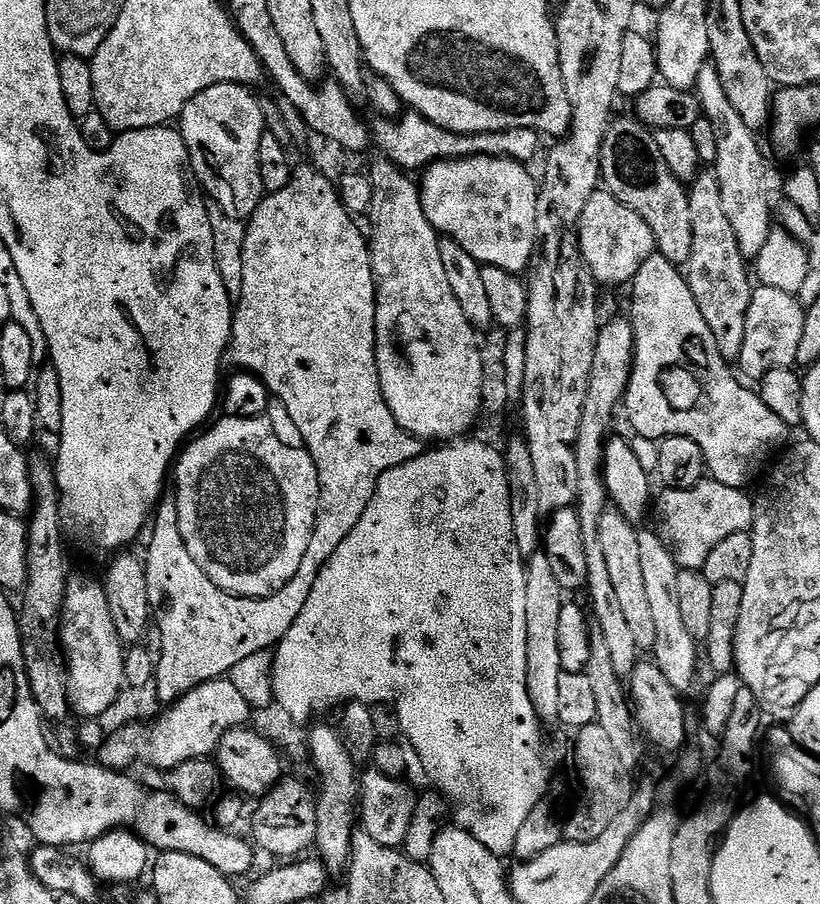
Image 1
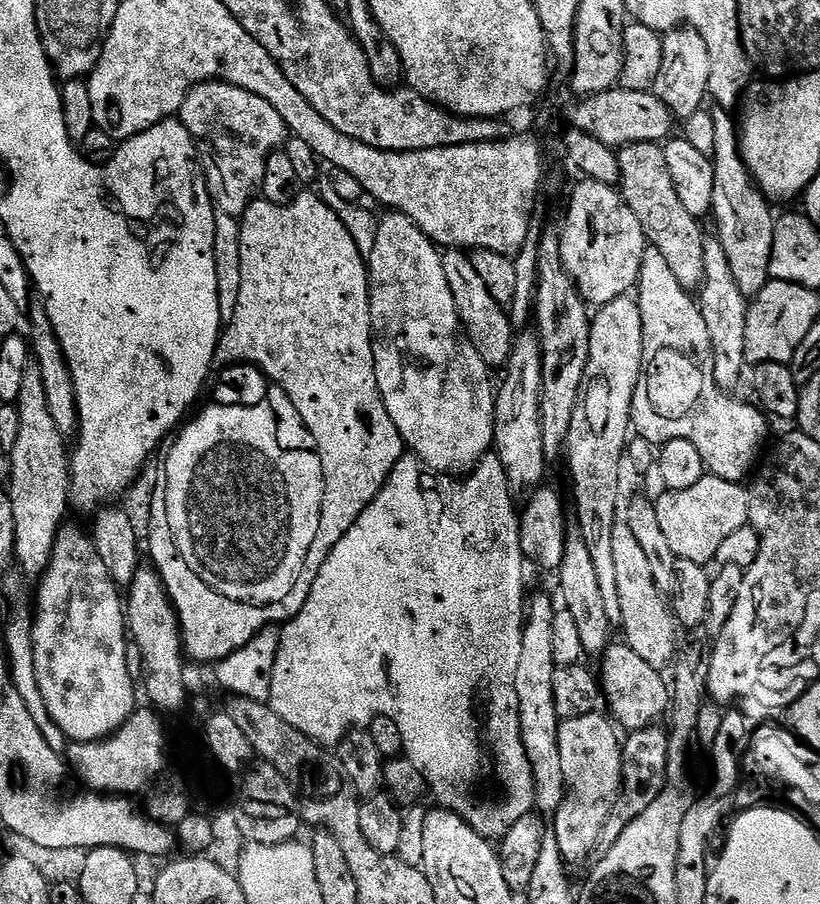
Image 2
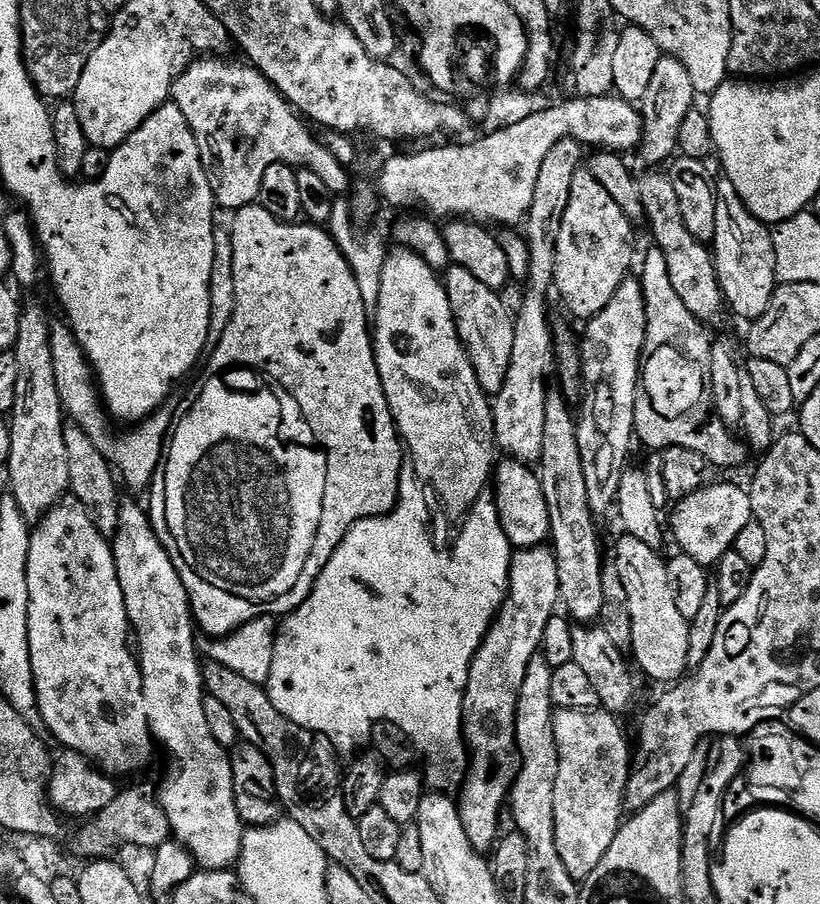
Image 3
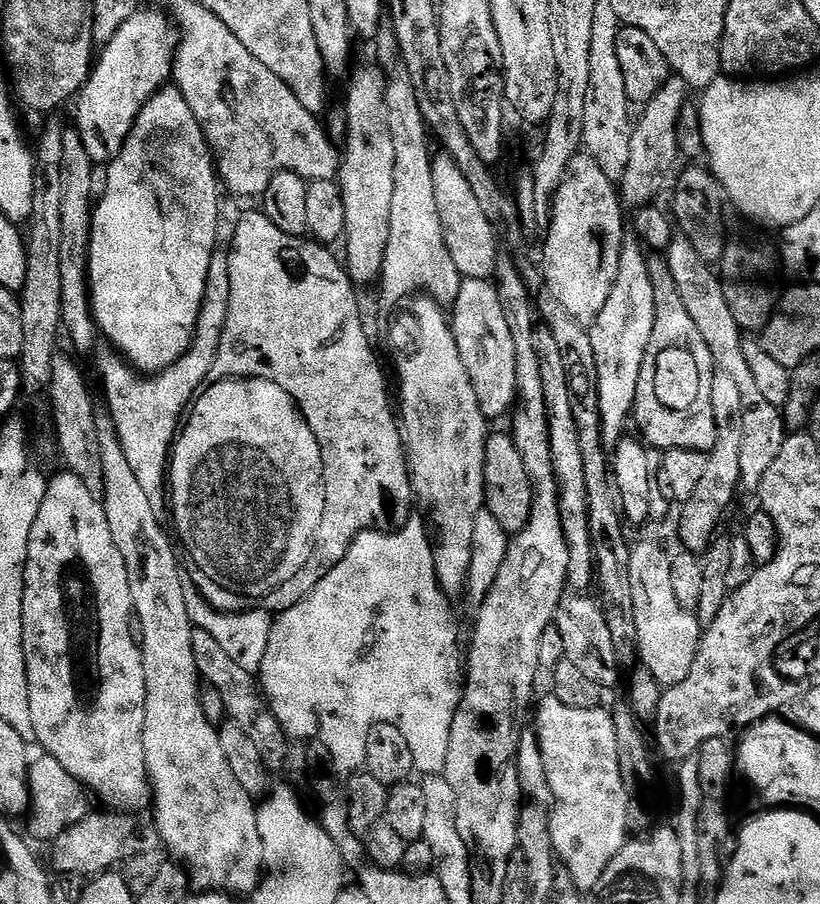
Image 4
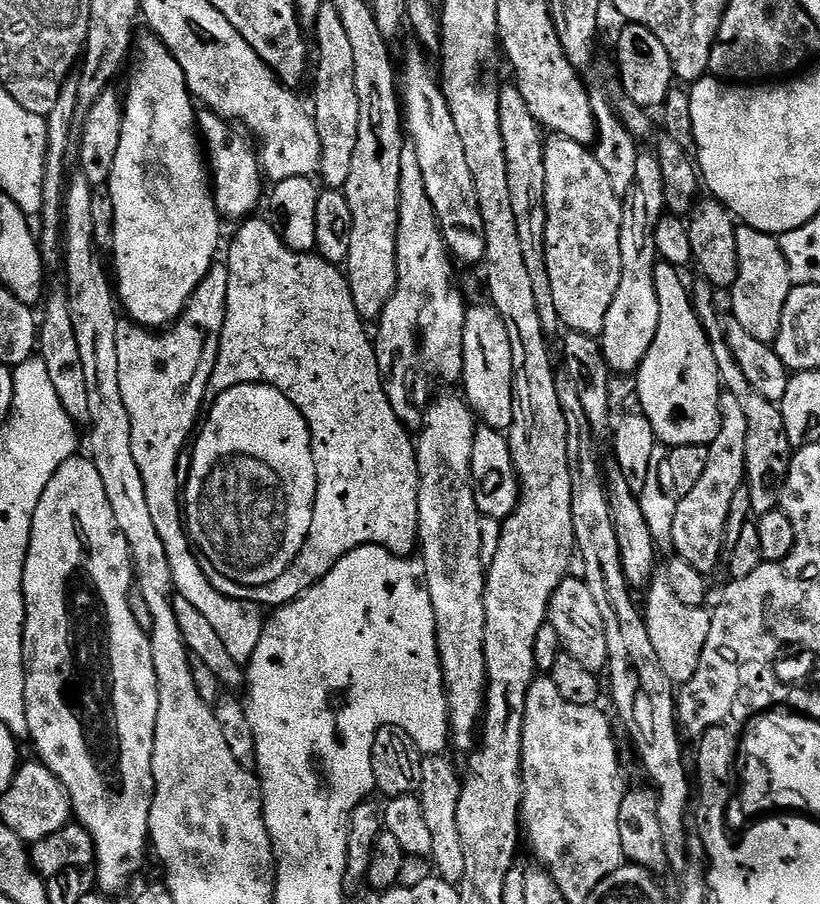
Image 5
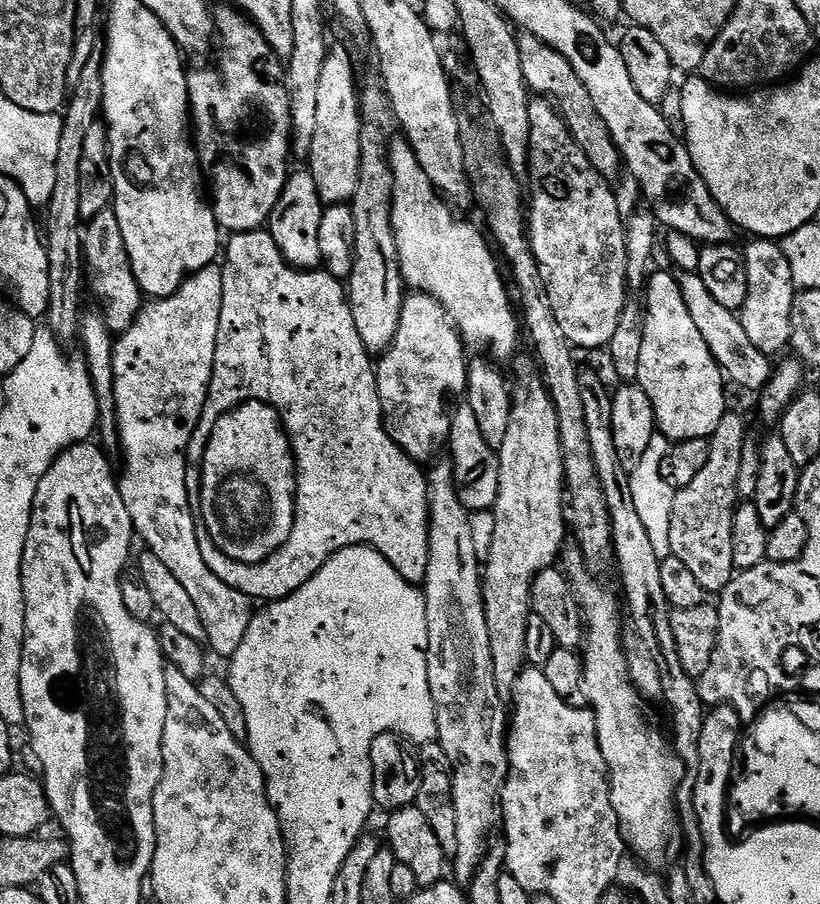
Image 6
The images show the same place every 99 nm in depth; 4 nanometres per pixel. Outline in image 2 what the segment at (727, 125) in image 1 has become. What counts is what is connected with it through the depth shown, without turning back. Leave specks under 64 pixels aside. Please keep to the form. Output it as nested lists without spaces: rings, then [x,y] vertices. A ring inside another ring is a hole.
[[[739,151],[716,156],[714,163],[714,198],[712,212],[716,216],[716,224],[720,242],[729,259],[730,270],[733,271],[734,282],[738,284],[745,296],[755,297],[768,283],[769,264],[771,262],[772,242],[774,238],[774,215],[768,209],[769,201],[763,192],[756,187],[755,180],[748,173]]]

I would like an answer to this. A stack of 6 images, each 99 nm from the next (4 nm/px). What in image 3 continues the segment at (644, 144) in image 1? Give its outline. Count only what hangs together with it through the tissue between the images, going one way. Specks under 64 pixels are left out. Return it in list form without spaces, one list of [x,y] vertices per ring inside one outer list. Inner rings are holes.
[[[648,170],[644,177],[640,176],[642,206],[645,210],[646,227],[652,231],[651,243],[666,254],[666,266],[670,270],[670,283],[682,298],[682,306],[694,314],[701,322],[716,320],[726,312],[724,292],[716,277],[716,262],[713,253],[690,230],[686,230],[686,222],[682,222],[682,210],[678,207],[678,193],[674,191],[674,182],[670,182],[667,174],[660,170]]]

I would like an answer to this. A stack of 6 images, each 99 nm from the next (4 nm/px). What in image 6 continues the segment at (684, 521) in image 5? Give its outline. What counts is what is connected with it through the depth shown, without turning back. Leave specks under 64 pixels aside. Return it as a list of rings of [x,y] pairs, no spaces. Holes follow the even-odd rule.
[[[732,410],[725,411],[718,430],[708,440],[710,446],[710,462],[706,462],[690,486],[679,489],[674,498],[674,510],[670,510],[670,550],[674,558],[682,558],[682,563],[694,573],[694,579],[700,583],[705,594],[723,592],[732,577],[737,575],[734,564],[733,539],[731,527],[734,526],[735,512],[738,507],[736,487],[738,486],[738,470],[742,467],[742,450],[746,443],[744,437],[744,420]]]

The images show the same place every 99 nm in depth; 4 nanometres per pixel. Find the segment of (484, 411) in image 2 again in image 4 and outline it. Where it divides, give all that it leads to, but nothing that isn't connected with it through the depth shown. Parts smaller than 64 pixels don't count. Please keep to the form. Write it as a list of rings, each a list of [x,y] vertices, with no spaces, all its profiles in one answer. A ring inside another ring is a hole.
[[[417,294],[407,301],[404,313],[400,316],[400,325],[393,330],[392,348],[396,351],[396,376],[400,379],[400,404],[398,400],[398,416],[402,421],[402,435],[408,458],[408,475],[412,478],[412,491],[422,503],[428,507],[432,515],[432,524],[436,527],[434,532],[434,563],[436,565],[436,577],[440,583],[440,589],[449,598],[455,598],[461,591],[465,591],[468,582],[468,571],[472,565],[472,554],[476,543],[476,519],[485,507],[484,502],[484,459],[486,458],[486,442],[490,435],[490,421],[482,414],[478,406],[478,394],[474,394],[474,386],[470,382],[470,374],[466,374],[466,366],[462,366],[462,358],[458,354],[456,339],[452,333],[452,326],[445,309],[437,304],[431,296]]]

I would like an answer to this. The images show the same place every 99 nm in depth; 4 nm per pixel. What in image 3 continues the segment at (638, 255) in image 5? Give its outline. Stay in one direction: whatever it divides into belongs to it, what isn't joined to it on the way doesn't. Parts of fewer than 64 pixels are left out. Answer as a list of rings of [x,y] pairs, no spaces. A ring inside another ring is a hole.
[[[661,55],[658,66],[654,66],[650,90],[646,90],[646,98],[642,102],[644,132],[640,136],[638,155],[642,163],[648,164],[644,166],[664,166],[677,155],[682,122],[693,110],[697,100],[694,82],[690,82],[686,66],[682,66],[678,58]],[[626,278],[614,290],[614,298],[599,314],[587,321],[588,329],[582,332],[580,344],[581,364],[583,366],[582,403],[576,420],[578,450],[581,451],[582,472],[585,474],[586,497],[589,498],[589,510],[596,518],[613,511],[620,485],[620,476],[629,463],[628,451],[634,444],[636,430],[636,406],[638,403],[638,385],[642,380],[642,357],[644,343],[648,333],[646,302],[639,279]]]

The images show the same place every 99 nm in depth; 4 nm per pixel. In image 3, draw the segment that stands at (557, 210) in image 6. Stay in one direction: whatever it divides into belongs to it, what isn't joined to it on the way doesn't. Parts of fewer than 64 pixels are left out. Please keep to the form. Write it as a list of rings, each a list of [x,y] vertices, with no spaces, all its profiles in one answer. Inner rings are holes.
[[[581,170],[574,174],[574,186],[570,186],[570,206],[566,206],[566,214],[562,214],[562,231],[558,233],[556,247],[556,265],[554,266],[554,288],[564,299],[564,304],[576,316],[591,318],[599,314],[614,298],[614,290],[629,275],[628,267],[632,264],[632,230],[634,224],[606,192],[594,174]]]

